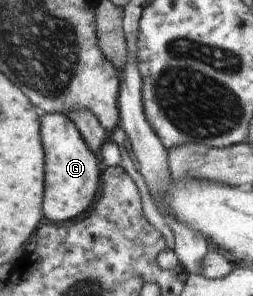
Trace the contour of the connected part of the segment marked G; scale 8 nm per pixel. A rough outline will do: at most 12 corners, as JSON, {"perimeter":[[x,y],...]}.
{"perimeter":[[45,112],[45,216],[82,215],[98,159],[66,114]]}

